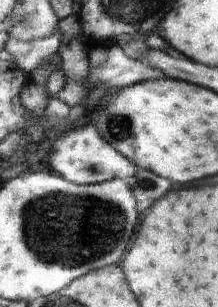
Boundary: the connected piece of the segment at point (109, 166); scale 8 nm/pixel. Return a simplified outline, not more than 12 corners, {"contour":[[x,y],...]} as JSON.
{"contour":[[93,124],[64,132],[46,154],[56,174],[93,185],[136,174]]}

